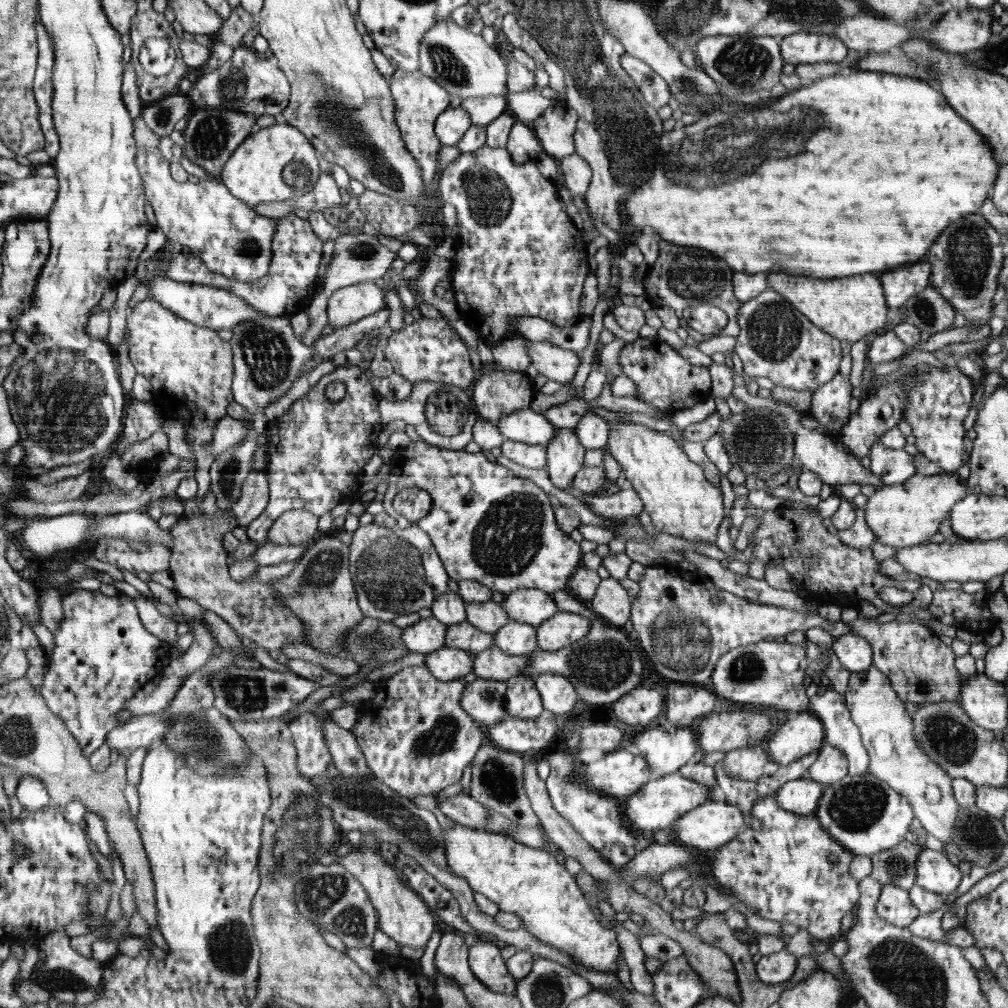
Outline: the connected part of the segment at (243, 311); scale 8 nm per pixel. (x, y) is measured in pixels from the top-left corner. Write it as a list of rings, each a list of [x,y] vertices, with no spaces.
[[[158,274],[150,275],[145,281],[150,285],[149,294],[164,308],[171,309],[176,316],[183,317],[184,320],[192,324],[204,326],[215,331],[220,329],[231,331],[232,327],[236,327],[238,323],[265,316],[262,312],[258,312],[256,308],[248,306],[247,301],[244,301],[242,297],[236,297],[234,293],[225,292],[224,288],[183,283],[160,277]]]

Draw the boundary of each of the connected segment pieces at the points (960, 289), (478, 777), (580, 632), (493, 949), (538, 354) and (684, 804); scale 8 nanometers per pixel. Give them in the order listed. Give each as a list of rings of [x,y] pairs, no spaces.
[[[979,212],[950,224],[928,250],[928,262],[932,264],[929,287],[934,288],[962,314],[967,322],[990,322],[994,304],[992,300],[998,290],[998,276],[1004,260],[1000,244],[1001,234]]]
[[[488,740],[480,748],[472,763],[472,784],[470,796],[486,808],[502,813],[506,818],[523,827],[538,827],[540,819],[530,806],[530,799],[524,787],[524,757],[492,746]]]
[[[564,610],[542,623],[537,630],[538,649],[556,652],[575,644],[590,632],[588,612]]]
[[[477,938],[470,947],[469,965],[472,973],[488,989],[504,995],[514,995],[518,990],[518,982],[511,976],[496,944]]]
[[[525,339],[528,353],[540,374],[560,384],[568,384],[576,376],[581,354],[570,349],[563,349],[544,342],[532,342]]]
[[[678,772],[658,779],[652,777],[650,782],[643,787],[643,790],[638,791],[634,797],[623,802],[625,822],[638,832],[650,832],[652,834],[652,832],[660,832],[660,830],[667,831],[672,822],[683,818],[688,811],[703,806],[711,799],[711,796],[713,796],[712,789],[706,789],[695,781],[687,780]]]

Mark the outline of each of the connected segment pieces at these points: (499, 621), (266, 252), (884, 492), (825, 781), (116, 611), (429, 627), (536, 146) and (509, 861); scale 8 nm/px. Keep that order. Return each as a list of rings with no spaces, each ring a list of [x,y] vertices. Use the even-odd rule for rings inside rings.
[[[490,600],[467,604],[467,620],[481,632],[495,634],[511,621],[511,617],[501,603]]]
[[[158,148],[137,149],[136,166],[147,186],[148,200],[151,201],[150,206],[154,209],[157,228],[160,228],[169,240],[188,246],[191,254],[200,257],[211,272],[223,273],[232,280],[251,283],[267,274],[272,259],[273,240],[279,232],[276,219],[260,216],[258,212],[254,212],[243,201],[232,195],[227,185],[215,176],[202,179],[198,183],[176,181],[171,176],[170,163]]]
[[[942,472],[938,475],[916,473],[902,484],[883,485],[868,497],[864,506],[866,524],[874,534],[875,542],[905,548],[927,543],[936,533],[944,519],[948,519],[952,506],[967,496],[970,490],[957,474]]]
[[[823,744],[818,751],[818,758],[806,773],[809,779],[825,787],[843,780],[848,775],[848,760],[844,752],[830,744]]]
[[[68,590],[64,593],[61,604],[64,619],[53,634],[54,649],[52,655],[48,656],[47,670],[42,686],[38,686],[38,692],[47,700],[52,712],[64,718],[72,736],[83,746],[89,759],[106,743],[107,735],[116,727],[120,711],[128,706],[150,678],[154,678],[162,668],[168,666],[172,645],[142,628],[134,600],[128,598],[128,595],[118,593],[110,597],[100,591]]]
[[[434,617],[420,618],[420,620],[413,625],[407,626],[403,630],[402,640],[404,646],[408,648],[409,652],[420,652],[420,654],[430,654],[438,651],[446,646],[447,624],[436,620]]]
[[[518,121],[514,123],[512,130],[510,130],[506,148],[513,160],[519,164],[535,162],[543,151],[532,127]]]
[[[453,821],[446,831],[442,830],[442,835],[446,841],[448,867],[468,880],[469,887],[472,887],[474,892],[482,893],[491,901],[495,901],[500,911],[516,914],[522,920],[522,929],[532,932],[540,942],[568,954],[578,964],[590,968],[590,971],[617,976],[620,956],[618,933],[613,928],[606,928],[600,924],[598,916],[586,903],[587,897],[578,887],[575,875],[570,874],[554,855],[545,850],[528,848],[510,836],[504,836],[491,829],[482,831]]]

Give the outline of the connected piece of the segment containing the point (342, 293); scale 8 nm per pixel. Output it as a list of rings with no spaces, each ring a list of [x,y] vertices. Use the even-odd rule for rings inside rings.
[[[366,281],[340,288],[327,304],[327,324],[338,329],[358,322],[386,307],[386,294],[374,281]]]

